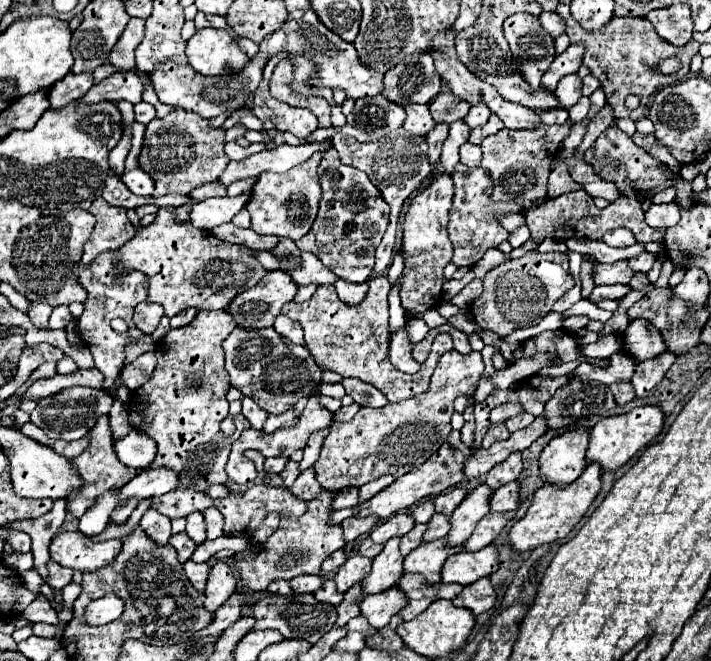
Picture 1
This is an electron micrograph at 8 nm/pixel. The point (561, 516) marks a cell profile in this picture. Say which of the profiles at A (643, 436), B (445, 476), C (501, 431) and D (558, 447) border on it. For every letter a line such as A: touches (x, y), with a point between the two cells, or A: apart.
A: touches (597, 465)
B: apart
C: apart
D: touches (569, 483)

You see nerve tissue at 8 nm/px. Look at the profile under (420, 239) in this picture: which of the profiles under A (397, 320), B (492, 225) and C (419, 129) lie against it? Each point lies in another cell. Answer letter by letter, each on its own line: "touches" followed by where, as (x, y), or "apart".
A: touches (399, 297)
B: touches (448, 218)
C: apart

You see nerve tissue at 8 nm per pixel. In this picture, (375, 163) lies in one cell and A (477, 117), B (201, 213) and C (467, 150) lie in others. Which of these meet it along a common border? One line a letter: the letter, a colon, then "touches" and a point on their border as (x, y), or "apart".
A: apart
B: apart
C: apart

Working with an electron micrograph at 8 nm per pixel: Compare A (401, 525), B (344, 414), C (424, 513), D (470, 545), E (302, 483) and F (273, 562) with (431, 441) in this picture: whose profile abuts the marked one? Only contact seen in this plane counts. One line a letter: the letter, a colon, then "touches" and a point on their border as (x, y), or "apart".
A: apart
B: touches (350, 420)
C: apart
D: apart
E: touches (315, 478)
F: touches (329, 490)

